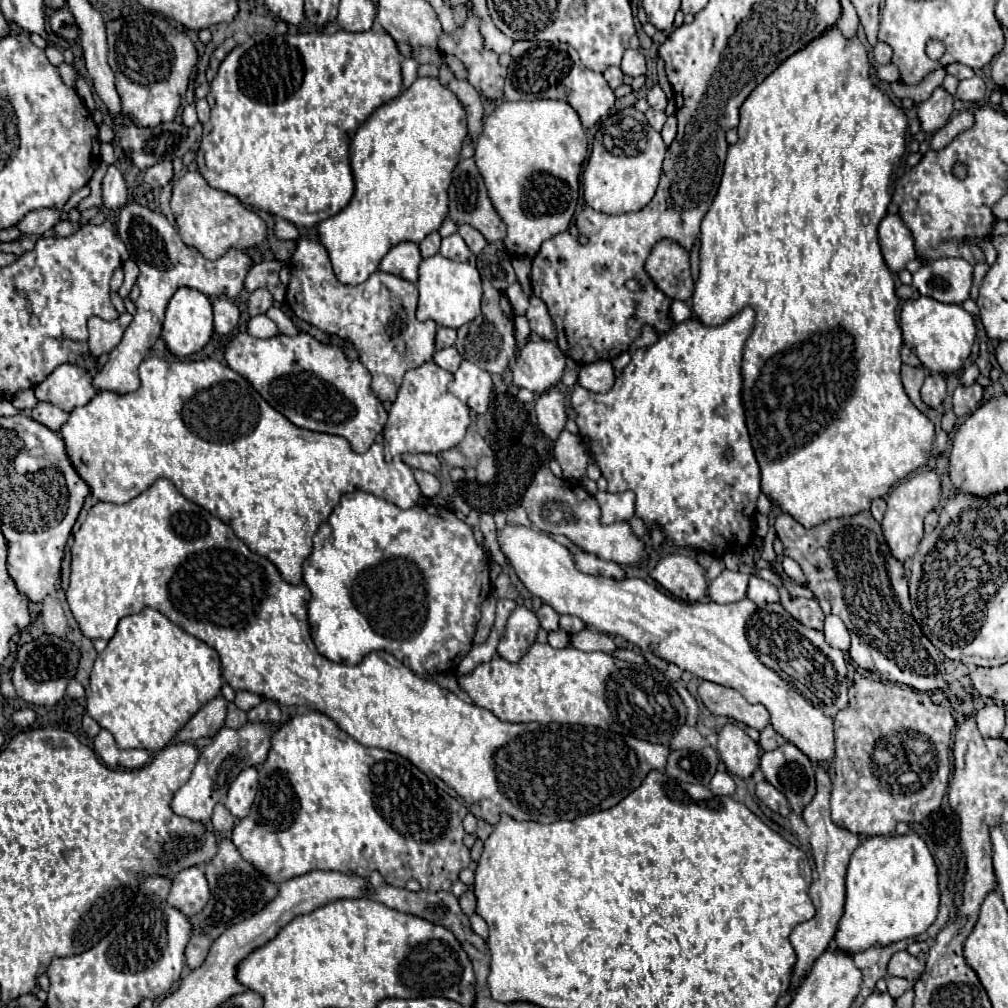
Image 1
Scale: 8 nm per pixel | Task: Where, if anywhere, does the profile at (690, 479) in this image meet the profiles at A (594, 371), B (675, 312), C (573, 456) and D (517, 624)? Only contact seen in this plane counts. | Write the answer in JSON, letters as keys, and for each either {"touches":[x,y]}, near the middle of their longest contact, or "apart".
{"A":{"touches":[596,392]},"B":{"touches":[683,320]},"C":{"touches":[585,444]},"D":"apart"}

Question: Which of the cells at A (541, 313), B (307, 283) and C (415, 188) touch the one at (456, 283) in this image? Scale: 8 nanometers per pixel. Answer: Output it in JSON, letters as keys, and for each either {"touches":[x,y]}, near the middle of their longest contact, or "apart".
{"A":"apart","B":{"touches":[416,309]},"C":"apart"}

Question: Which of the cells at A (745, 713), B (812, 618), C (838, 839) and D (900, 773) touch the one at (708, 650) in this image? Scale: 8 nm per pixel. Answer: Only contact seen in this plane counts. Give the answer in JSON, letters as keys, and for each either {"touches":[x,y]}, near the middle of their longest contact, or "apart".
{"A":{"touches":[740,694]},"B":{"touches":[797,620]},"C":{"touches":[823,765]},"D":{"touches":[833,724]}}

